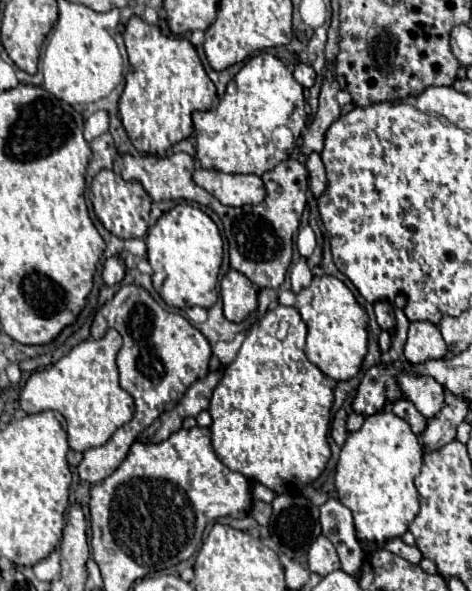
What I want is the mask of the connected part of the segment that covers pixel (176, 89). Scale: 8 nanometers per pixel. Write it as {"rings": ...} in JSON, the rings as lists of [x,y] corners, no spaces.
{"rings":[[[132,16],[128,20],[126,30],[124,30],[122,36],[124,36],[126,50],[128,50],[128,60],[130,60],[124,92],[122,92],[120,102],[118,102],[118,112],[120,112],[122,126],[124,126],[130,142],[134,144],[134,148],[140,154],[164,156],[168,152],[168,148],[172,148],[174,144],[190,138],[190,134],[194,132],[192,114],[196,110],[204,112],[204,110],[212,108],[212,104],[216,100],[216,86],[212,84],[208,74],[204,72],[204,66],[202,66],[194,46],[186,38],[164,36],[160,32],[160,28],[156,28],[152,24],[146,24],[138,16]]]}

